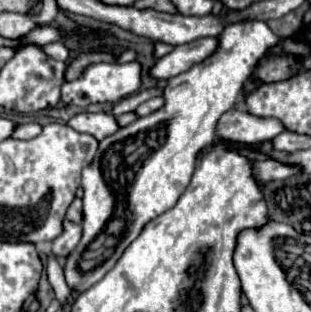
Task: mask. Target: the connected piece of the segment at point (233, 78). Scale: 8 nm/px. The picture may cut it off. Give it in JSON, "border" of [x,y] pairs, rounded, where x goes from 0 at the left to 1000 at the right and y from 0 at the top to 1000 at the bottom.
{"border":[[[839,64],[749,71],[723,83],[723,96],[704,109],[704,147],[672,186],[627,205],[601,231],[537,256],[537,276],[524,282],[531,333],[511,353],[498,353],[479,372],[441,378],[428,397],[383,410],[370,429],[318,455],[312,494],[299,519],[267,545],[267,571],[260,571],[260,596],[273,609],[267,718],[260,718],[267,756],[248,795],[215,821],[203,853],[209,904],[235,936],[260,942],[286,917],[312,910],[370,853],[370,840],[389,827],[402,795],[447,756],[460,724],[569,654],[576,628],[595,615],[614,577],[640,487],[678,468],[691,449],[691,410],[704,378],[756,340],[762,308],[781,295],[788,263],[814,244],[814,224],[833,205],[833,192],[897,128],[904,122],[871,103],[859,71]]]}

